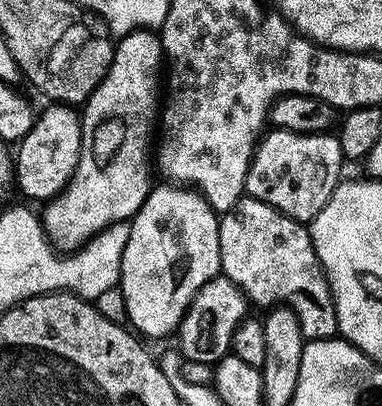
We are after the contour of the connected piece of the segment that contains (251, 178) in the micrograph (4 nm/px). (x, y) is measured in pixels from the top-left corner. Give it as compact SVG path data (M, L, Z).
M282 128L269 130L262 135L255 145L253 160L247 170L245 190L248 195L256 198L259 202L267 202L267 206L275 206L287 218L295 218L300 224L308 225L327 206L331 194L337 189L342 179L341 164L343 157L340 150L340 142L336 135L329 132L319 134L295 134Z

